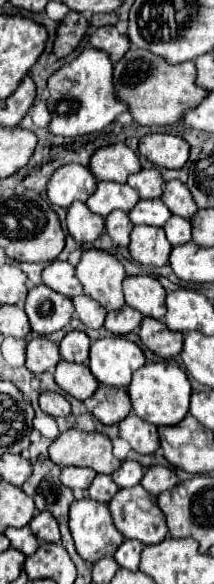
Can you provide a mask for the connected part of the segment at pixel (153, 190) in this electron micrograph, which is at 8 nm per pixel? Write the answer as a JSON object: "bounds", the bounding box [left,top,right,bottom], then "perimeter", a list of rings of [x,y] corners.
{"bounds":[127,169,163,199],"perimeter":[[[143,169],[131,175],[127,183],[137,189],[141,199],[157,199],[163,195],[163,177],[159,169]]]}

